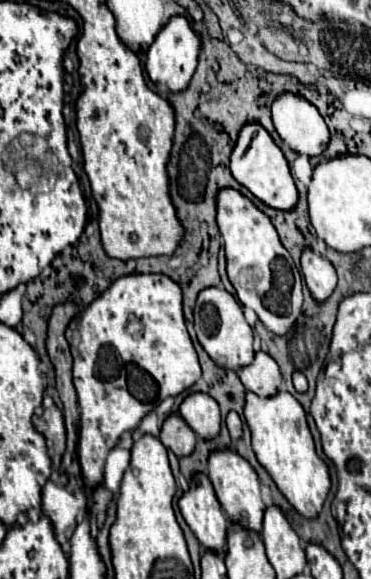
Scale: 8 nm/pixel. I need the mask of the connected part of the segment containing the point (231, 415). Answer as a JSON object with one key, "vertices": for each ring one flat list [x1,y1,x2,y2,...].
{"vertices":[[228,412,228,416,226,416,226,424,228,424,230,436,232,436,234,440,238,440,238,438,242,436,242,420,240,420,240,416,238,416,236,412]]}

